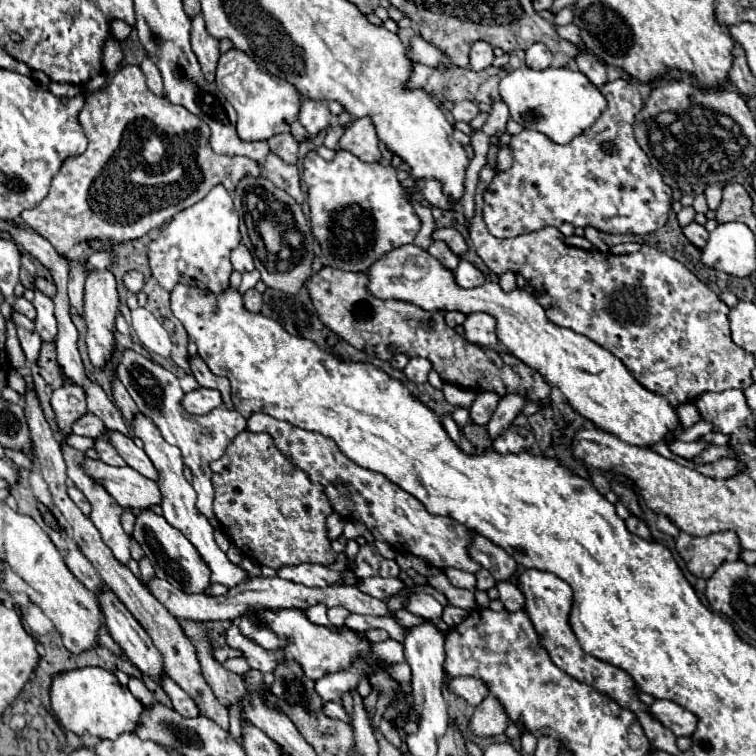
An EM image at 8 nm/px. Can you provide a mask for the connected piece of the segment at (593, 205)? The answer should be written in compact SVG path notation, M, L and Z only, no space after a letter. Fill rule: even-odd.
M624 79L610 81L600 87L600 91L608 101L606 111L592 127L574 137L568 145L558 145L546 135L532 129L524 129L522 133L512 137L512 167L508 171L496 173L496 177L484 191L484 221L494 237L516 237L534 229L538 231L546 225L560 227L562 223L572 223L580 229L594 227L604 233L622 235L644 235L666 225L672 207L672 189L662 181L658 169L652 167L646 153L636 143L630 125L630 121L634 121L634 115L642 109L640 93L632 81Z

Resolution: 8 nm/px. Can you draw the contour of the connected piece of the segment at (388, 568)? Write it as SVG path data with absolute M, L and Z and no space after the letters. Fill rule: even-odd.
M384 559L382 563L380 563L380 577L398 577L398 573L400 573L400 569L398 569L398 565L396 565L396 561L392 561L392 559Z

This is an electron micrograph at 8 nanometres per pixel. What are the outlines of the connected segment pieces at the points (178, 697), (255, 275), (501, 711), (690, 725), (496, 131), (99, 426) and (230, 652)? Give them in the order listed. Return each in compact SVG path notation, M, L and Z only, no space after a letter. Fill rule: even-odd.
M164 677L164 679L162 679L162 689L166 691L166 695L170 697L174 709L176 709L182 717L188 717L188 719L198 717L198 715L196 715L196 703L192 701L192 697L188 697L188 693L184 693L170 677Z
M256 269L251 272L243 273L241 284L239 286L240 293L244 294L248 289L254 287L260 279L260 273Z
M486 697L474 711L470 727L478 737L494 737L508 729L510 717L496 697Z
M656 699L654 705L650 705L650 713L676 737L692 737L696 731L696 715L688 713L688 709L676 705L674 701Z
M498 101L492 105L486 123L482 125L482 131L486 135L496 135L502 137L502 133L506 131L506 121L508 121L508 105L504 105L504 101Z
M86 413L82 419L78 419L78 421L72 425L72 433L98 439L98 437L104 435L104 423L102 423L96 415Z
M228 645L214 648L214 657L218 659L218 662L224 663L226 659L232 659L232 657L244 657L242 651L236 651L236 649L230 649Z

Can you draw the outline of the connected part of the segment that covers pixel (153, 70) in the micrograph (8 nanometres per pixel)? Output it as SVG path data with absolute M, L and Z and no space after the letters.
M146 57L146 59L142 61L140 69L142 69L142 71L144 71L144 75L146 75L146 85L148 85L148 89L150 89L152 93L156 93L156 95L164 95L162 77L160 77L158 67L156 67L156 65Z

